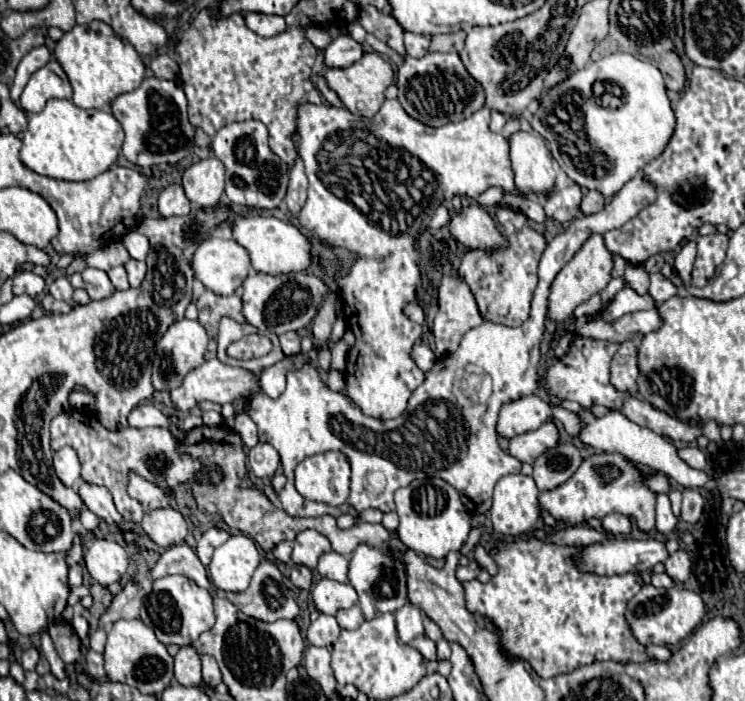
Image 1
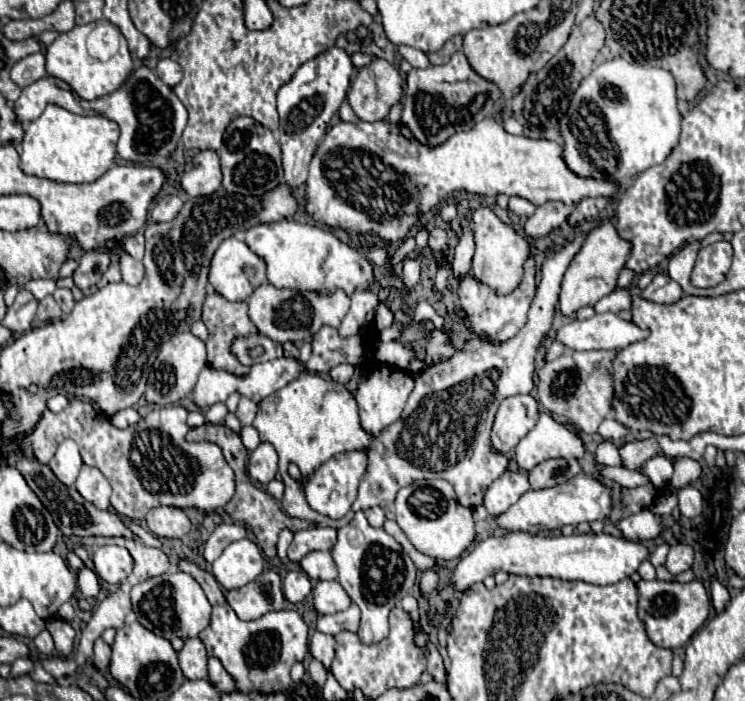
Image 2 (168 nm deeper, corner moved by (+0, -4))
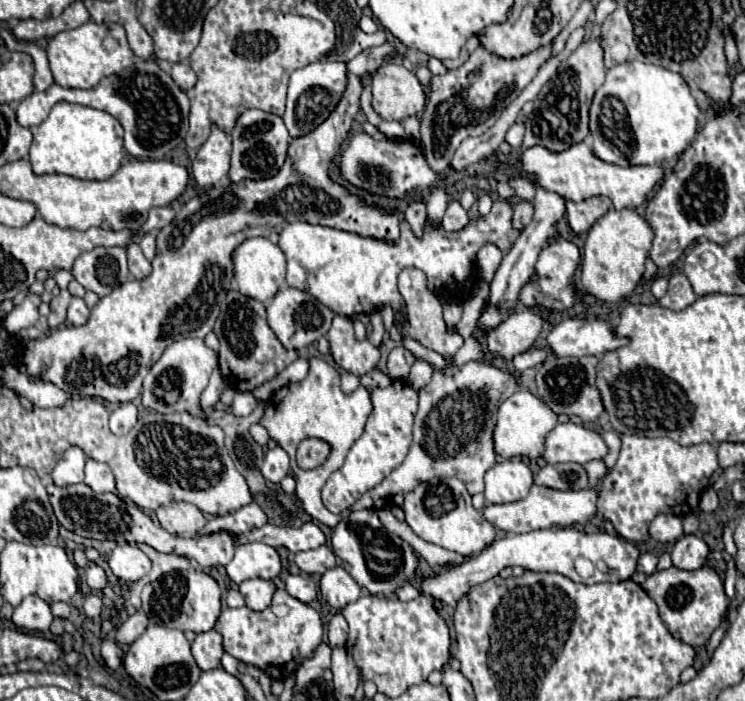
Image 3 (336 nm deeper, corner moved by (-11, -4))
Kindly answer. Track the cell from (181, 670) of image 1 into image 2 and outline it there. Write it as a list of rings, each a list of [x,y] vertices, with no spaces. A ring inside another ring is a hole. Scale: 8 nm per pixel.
[[[188,638],[184,642],[184,648],[178,652],[180,668],[184,672],[184,678],[188,680],[202,680],[208,676],[206,672],[206,648],[198,638]]]

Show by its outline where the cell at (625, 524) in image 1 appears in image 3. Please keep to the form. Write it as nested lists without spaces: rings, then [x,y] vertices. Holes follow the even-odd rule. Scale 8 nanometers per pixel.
[[[659,514],[651,526],[649,526],[649,534],[653,540],[657,542],[675,542],[683,536],[683,524],[681,518],[675,514]]]

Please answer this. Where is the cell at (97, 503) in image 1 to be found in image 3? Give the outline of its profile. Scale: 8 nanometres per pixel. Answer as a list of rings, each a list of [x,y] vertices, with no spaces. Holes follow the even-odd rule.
[[[87,460],[85,464],[85,484],[91,486],[95,492],[115,492],[115,478],[107,464],[97,460]]]

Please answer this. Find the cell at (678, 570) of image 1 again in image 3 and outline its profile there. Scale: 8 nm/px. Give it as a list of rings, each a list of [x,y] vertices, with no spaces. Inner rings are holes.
[[[681,536],[673,548],[671,558],[673,564],[681,570],[699,570],[709,556],[709,546],[699,536]]]

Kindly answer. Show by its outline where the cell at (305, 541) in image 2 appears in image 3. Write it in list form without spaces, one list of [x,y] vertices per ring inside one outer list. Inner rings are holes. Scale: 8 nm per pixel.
[[[303,522],[301,528],[293,526],[275,526],[275,524],[265,524],[259,530],[251,530],[243,536],[239,536],[239,544],[245,542],[263,542],[273,548],[285,546],[291,552],[301,552],[301,550],[313,550],[325,544],[325,534],[319,530],[317,524],[313,522]]]

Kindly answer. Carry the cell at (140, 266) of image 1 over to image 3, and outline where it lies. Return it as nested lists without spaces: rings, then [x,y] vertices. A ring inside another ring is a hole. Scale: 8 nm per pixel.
[[[131,242],[127,246],[127,264],[129,264],[129,272],[135,278],[147,278],[147,274],[151,274],[151,262],[143,256],[137,242]]]

